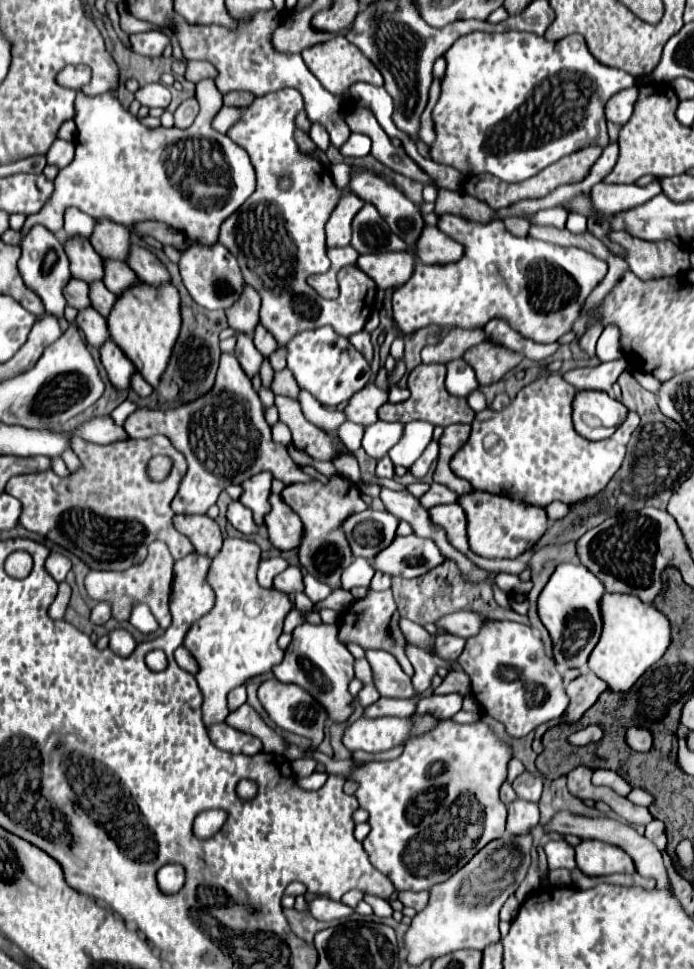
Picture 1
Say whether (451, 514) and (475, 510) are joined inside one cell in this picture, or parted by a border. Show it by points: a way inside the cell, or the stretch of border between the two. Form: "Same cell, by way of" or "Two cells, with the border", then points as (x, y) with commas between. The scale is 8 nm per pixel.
Two cells, with the border (457, 503), (460, 504), (460, 506), (462, 506), (464, 512), (466, 513), (467, 539), (469, 549), (474, 554), (477, 554), (479, 557), (484, 558)

